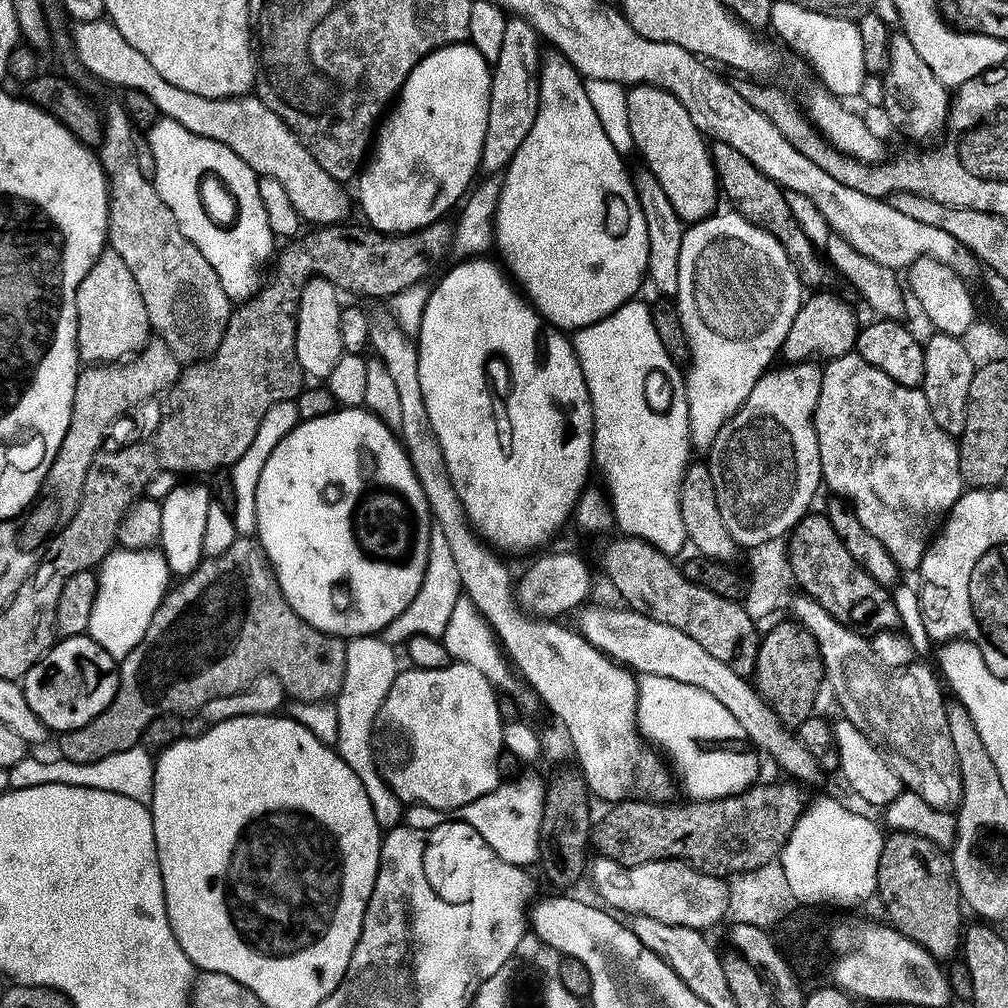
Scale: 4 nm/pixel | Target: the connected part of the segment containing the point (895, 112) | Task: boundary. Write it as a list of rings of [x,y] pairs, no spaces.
[[[903,34],[897,36],[889,39],[888,68],[880,80],[884,112],[892,125],[916,140],[924,140],[927,136],[939,137],[948,122],[950,89],[937,80],[926,62],[922,62],[918,50],[914,50],[914,42]]]

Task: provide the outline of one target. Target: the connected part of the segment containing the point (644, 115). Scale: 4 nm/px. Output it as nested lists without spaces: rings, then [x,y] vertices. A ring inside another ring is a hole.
[[[634,84],[626,92],[626,110],[628,111],[628,125],[632,135],[633,149],[644,159],[643,167],[652,172],[658,180],[662,191],[670,200],[681,220],[695,222],[705,220],[717,211],[716,196],[718,200],[718,185],[716,183],[716,171],[712,165],[712,154],[706,142],[706,136],[700,132],[698,126],[691,121],[690,114],[682,102],[674,94],[664,88],[657,88],[652,84]]]

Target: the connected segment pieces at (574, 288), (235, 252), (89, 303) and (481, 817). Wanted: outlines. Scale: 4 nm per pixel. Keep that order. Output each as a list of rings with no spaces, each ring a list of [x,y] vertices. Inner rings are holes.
[[[556,50],[550,52],[544,60],[544,65],[540,68],[540,105],[538,103],[535,105],[530,134],[526,134],[522,146],[518,146],[518,150],[502,173],[500,197],[494,221],[494,248],[495,251],[500,251],[499,259],[502,261],[503,267],[510,273],[511,279],[518,285],[519,291],[523,293],[528,303],[553,328],[575,330],[590,326],[594,322],[606,318],[610,313],[617,312],[622,305],[628,303],[639,293],[636,291],[639,290],[640,283],[643,281],[645,283],[648,275],[647,226],[642,206],[639,204],[639,196],[633,184],[633,177],[630,172],[628,176],[628,168],[624,165],[625,157],[618,150],[614,150],[614,142],[610,142],[610,138],[606,138],[606,130],[590,102],[585,81],[564,55]]]
[[[157,119],[155,126],[147,129],[146,143],[152,147],[156,163],[154,183],[166,206],[170,206],[182,234],[186,234],[186,238],[202,250],[202,256],[210,266],[214,266],[230,300],[243,302],[255,295],[262,284],[260,267],[274,256],[274,237],[268,225],[266,206],[262,204],[262,194],[258,194],[260,181],[255,170],[246,166],[246,162],[229,148],[186,130],[186,126],[176,120]],[[204,167],[212,172],[220,172],[223,168],[228,171],[224,180],[228,192],[220,188],[212,192],[213,202],[220,204],[220,220],[208,213],[208,200],[200,193],[200,176],[192,172],[192,168]]]
[[[111,246],[105,247],[94,266],[90,266],[86,278],[82,278],[77,290],[77,310],[77,350],[85,365],[123,362],[141,352],[149,343],[152,323],[146,314],[146,302],[142,302],[130,266],[122,262]]]
[[[521,774],[516,779],[501,782],[480,798],[464,804],[454,812],[455,819],[466,822],[466,826],[474,826],[482,838],[486,838],[486,846],[502,858],[502,862],[510,862],[521,866],[532,866],[540,855],[540,823],[544,813],[545,781],[536,776]]]

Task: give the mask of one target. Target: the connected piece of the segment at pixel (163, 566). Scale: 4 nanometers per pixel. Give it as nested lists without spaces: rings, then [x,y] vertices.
[[[120,546],[109,552],[98,565],[96,597],[90,610],[87,635],[117,658],[139,649],[148,636],[148,627],[161,600],[169,591],[168,578],[168,564],[159,551],[136,551]]]

